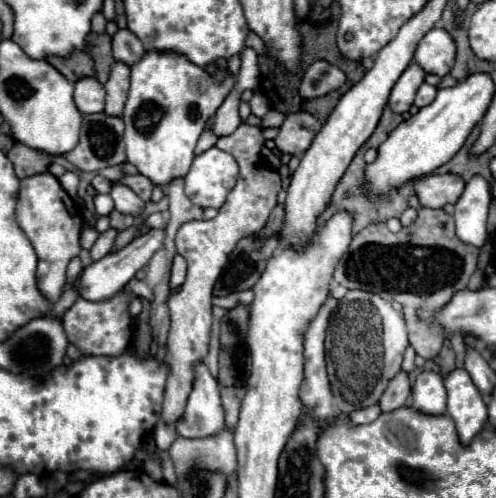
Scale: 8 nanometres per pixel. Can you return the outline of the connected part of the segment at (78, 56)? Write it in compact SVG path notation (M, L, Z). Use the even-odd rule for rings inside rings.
M73 51L69 57L53 57L49 55L49 63L59 69L67 79L77 81L79 77L93 77L93 61L89 59L89 55L85 51Z

